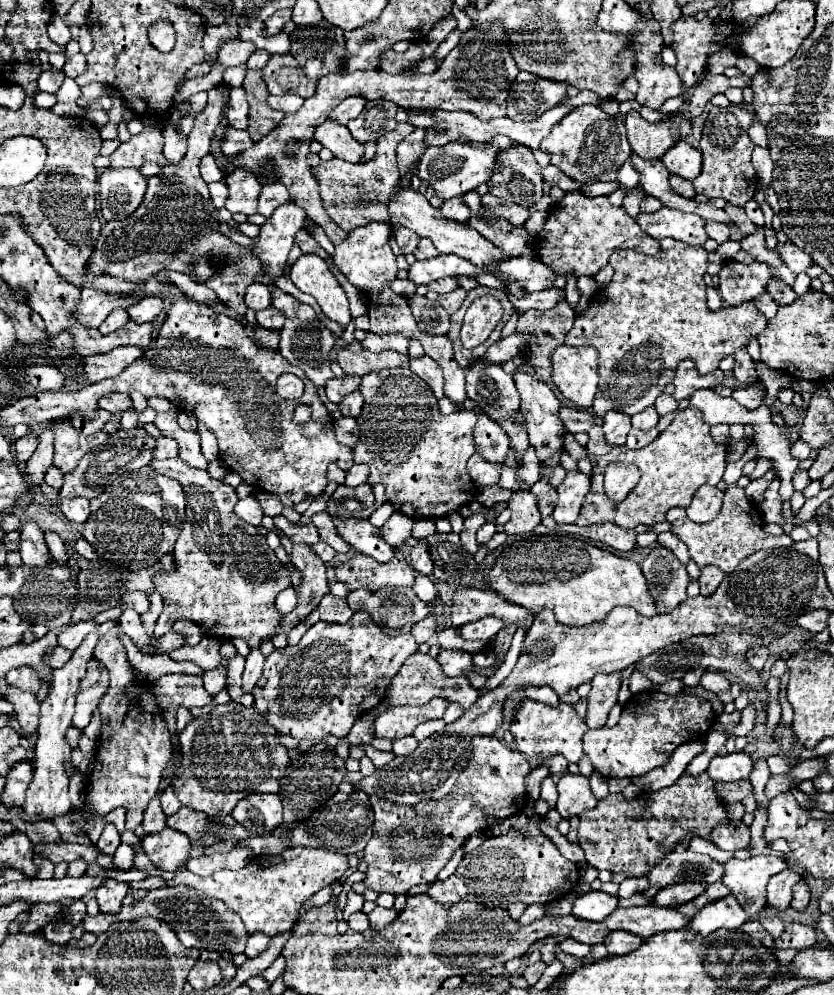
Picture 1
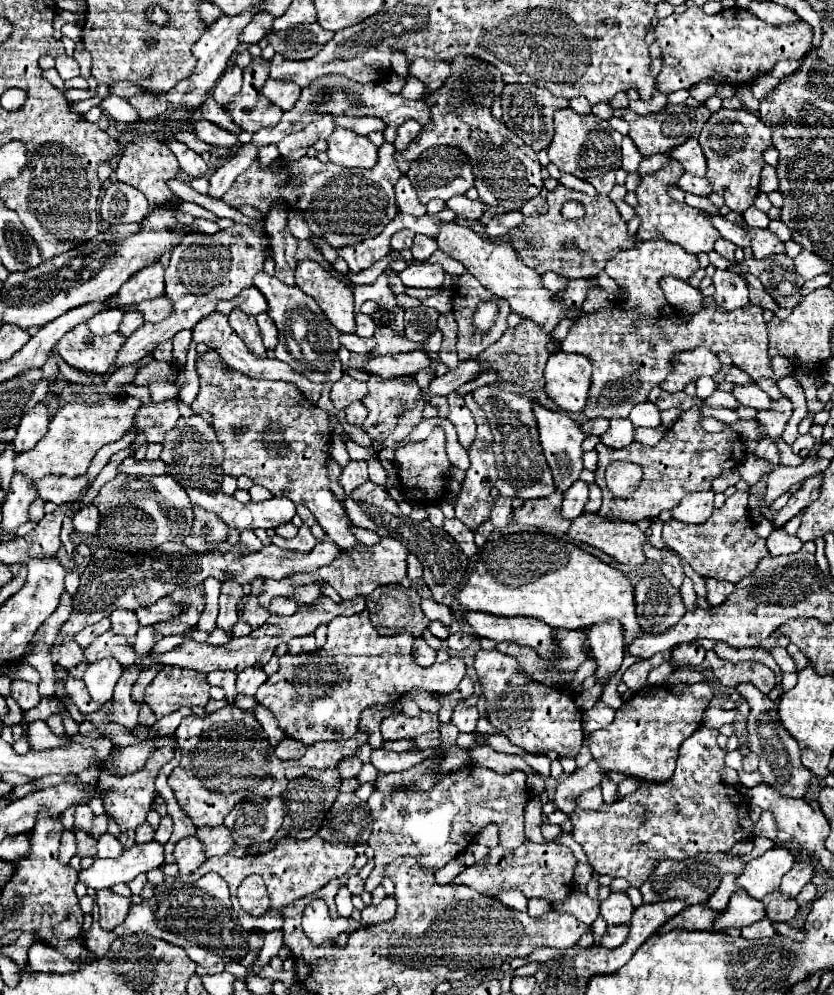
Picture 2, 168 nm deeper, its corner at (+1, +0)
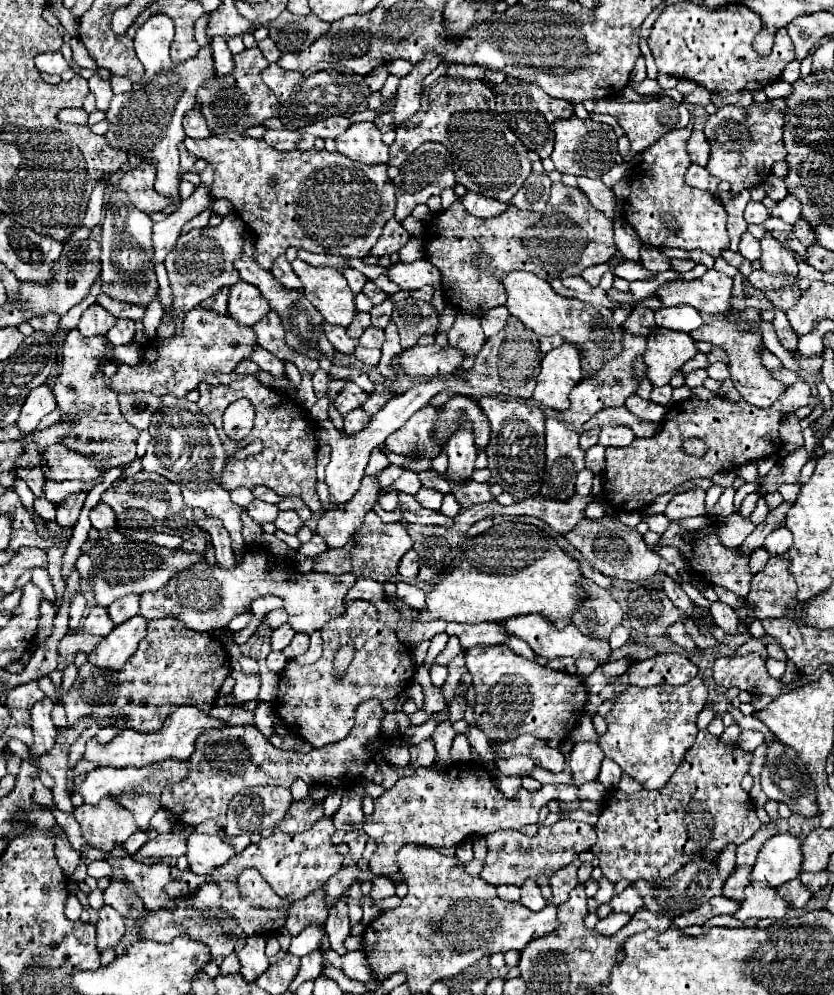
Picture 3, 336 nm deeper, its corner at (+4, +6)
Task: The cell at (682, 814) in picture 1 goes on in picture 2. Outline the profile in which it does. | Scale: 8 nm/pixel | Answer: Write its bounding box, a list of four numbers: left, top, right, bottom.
[571,726,753,888]

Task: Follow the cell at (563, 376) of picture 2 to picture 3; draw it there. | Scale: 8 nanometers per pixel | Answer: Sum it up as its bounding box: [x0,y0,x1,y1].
[534,344,582,410]

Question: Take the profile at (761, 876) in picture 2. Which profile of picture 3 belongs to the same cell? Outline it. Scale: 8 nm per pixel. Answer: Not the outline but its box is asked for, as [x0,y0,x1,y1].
[752,834,802,888]

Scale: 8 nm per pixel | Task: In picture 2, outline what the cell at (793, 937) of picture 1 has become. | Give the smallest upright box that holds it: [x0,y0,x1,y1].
[741,918,777,938]

